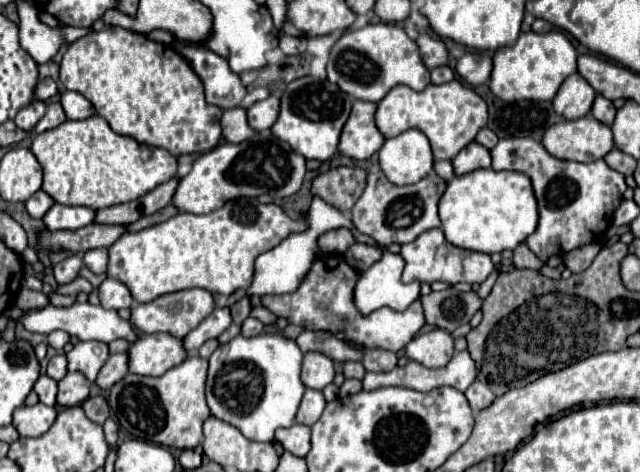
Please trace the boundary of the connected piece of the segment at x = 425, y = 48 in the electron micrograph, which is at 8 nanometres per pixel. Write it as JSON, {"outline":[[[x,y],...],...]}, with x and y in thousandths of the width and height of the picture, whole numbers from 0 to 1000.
{"outline":[[[655,74],[655,78],[652,78],[652,95],[655,95],[655,108],[658,108],[661,133],[664,133],[670,146],[698,133],[698,100],[695,100],[695,91],[692,91],[686,78]]]}

